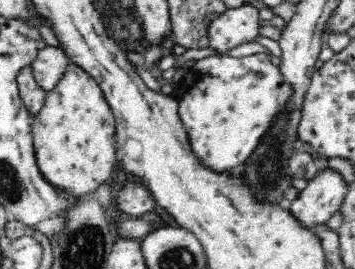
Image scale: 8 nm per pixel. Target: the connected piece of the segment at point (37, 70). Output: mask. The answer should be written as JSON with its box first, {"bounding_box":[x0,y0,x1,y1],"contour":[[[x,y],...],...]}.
{"bounding_box":[32,46,72,91],"contour":[[[45,46],[38,54],[38,57],[32,62],[32,72],[38,85],[44,90],[50,91],[56,88],[56,85],[62,78],[66,68],[72,62],[62,48],[56,46]]]}

